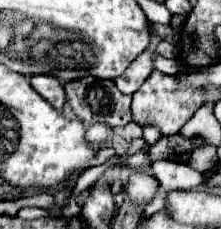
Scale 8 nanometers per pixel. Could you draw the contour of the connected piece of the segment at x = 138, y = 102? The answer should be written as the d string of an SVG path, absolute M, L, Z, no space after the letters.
M161 71L151 73L151 77L141 85L141 89L133 95L133 117L141 123L151 123L161 129L163 135L177 133L193 113L205 103L205 89L201 87L181 87L175 75L163 75Z

